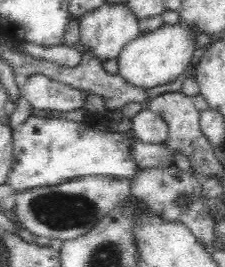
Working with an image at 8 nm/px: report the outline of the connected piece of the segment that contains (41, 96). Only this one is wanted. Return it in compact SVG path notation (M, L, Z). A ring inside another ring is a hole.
M39 73L28 77L25 85L20 88L20 93L31 107L46 109L47 111L81 109L85 95L89 94L49 79Z

